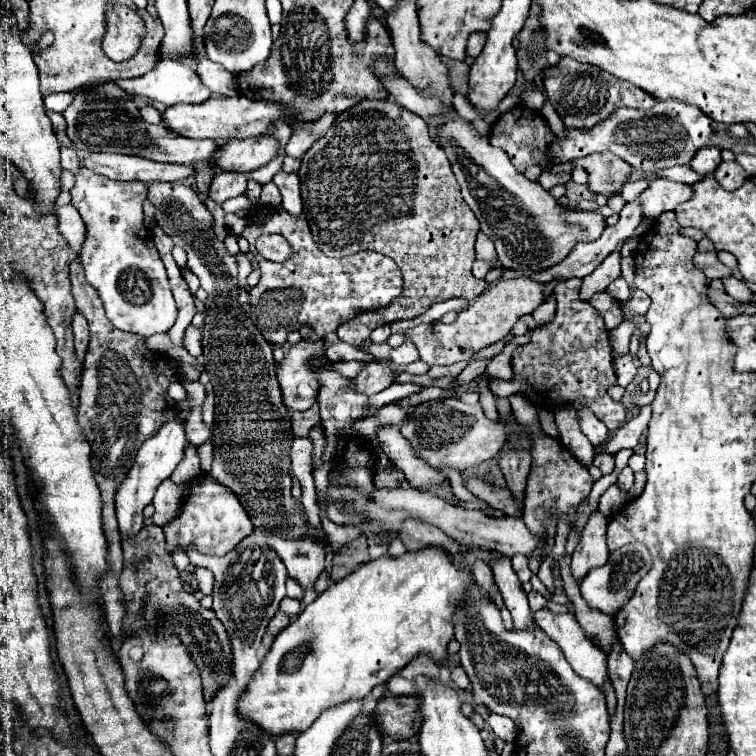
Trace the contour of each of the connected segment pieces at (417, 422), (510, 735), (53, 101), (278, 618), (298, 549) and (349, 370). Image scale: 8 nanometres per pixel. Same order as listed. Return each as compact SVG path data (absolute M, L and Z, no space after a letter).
M436 399L416 405L402 425L402 435L412 443L414 451L438 471L444 471L444 467L456 471L474 469L484 461L496 459L506 443L506 429L500 419L488 419L480 403L466 405L458 399Z
M490 713L488 725L490 725L492 733L494 733L498 739L502 739L504 743L514 743L514 741L516 741L516 725L514 725L514 721L512 721L510 717Z
M56 93L56 95L46 97L44 103L46 103L46 109L48 109L48 111L58 111L58 113L62 113L62 111L70 105L72 99L74 99L74 93Z
M278 611L274 617L272 617L272 621L270 621L270 625L268 625L268 629L266 629L266 633L264 633L264 639L262 639L262 645L266 647L266 649L270 649L270 645L274 643L274 637L286 627L290 623L290 617L288 615L284 615L282 611Z
M266 535L266 543L280 555L284 565L288 567L288 575L304 589L314 589L314 583L326 569L324 563L324 547L314 539L296 539L286 541L274 535Z
M327 360L326 367L330 370L334 370L339 372L340 374L354 379L360 371L362 371L362 367L364 367L364 363L360 361L348 361L348 362L338 362L332 363Z

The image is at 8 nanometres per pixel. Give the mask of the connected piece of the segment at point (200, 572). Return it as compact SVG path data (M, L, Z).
M198 567L192 575L200 581L200 591L202 591L204 595L212 595L212 587L214 587L214 577L212 577L212 573L210 573L208 569Z

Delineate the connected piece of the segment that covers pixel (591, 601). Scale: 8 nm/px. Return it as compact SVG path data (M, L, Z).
M630 543L626 547L620 547L618 551L610 553L610 559L602 567L590 569L590 573L582 579L580 583L582 597L592 609L598 609L614 617L620 611L620 607L630 599L630 595L634 595L634 587L638 585L642 575L650 571L650 567L652 567L652 555L642 543Z

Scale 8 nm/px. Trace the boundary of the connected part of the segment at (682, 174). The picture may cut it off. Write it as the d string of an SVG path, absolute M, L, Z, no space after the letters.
M684 165L684 167L672 167L672 169L662 169L662 171L656 171L658 177L666 177L666 179L672 179L672 181L684 181L688 185L694 185L698 183L698 179L706 179L702 175L698 175L692 167Z

